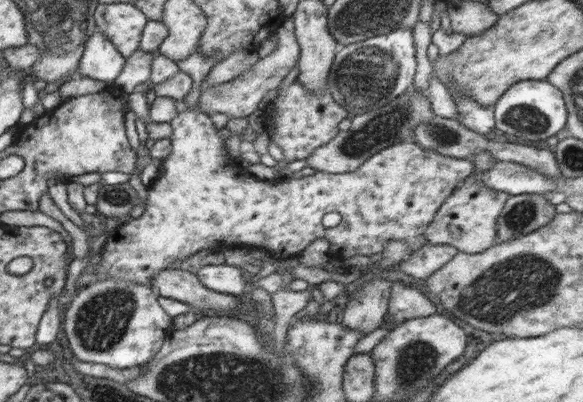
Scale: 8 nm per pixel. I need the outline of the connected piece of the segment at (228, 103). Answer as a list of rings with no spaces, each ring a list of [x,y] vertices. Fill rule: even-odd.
[[[291,16],[284,17],[284,21],[275,30],[278,36],[278,44],[275,50],[267,57],[257,61],[244,74],[233,78],[231,81],[211,86],[209,90],[203,90],[200,95],[199,107],[205,113],[224,113],[229,118],[248,117],[253,113],[259,103],[265,99],[265,95],[272,89],[277,90],[284,77],[297,67],[300,57],[299,44],[294,34],[294,20]]]

